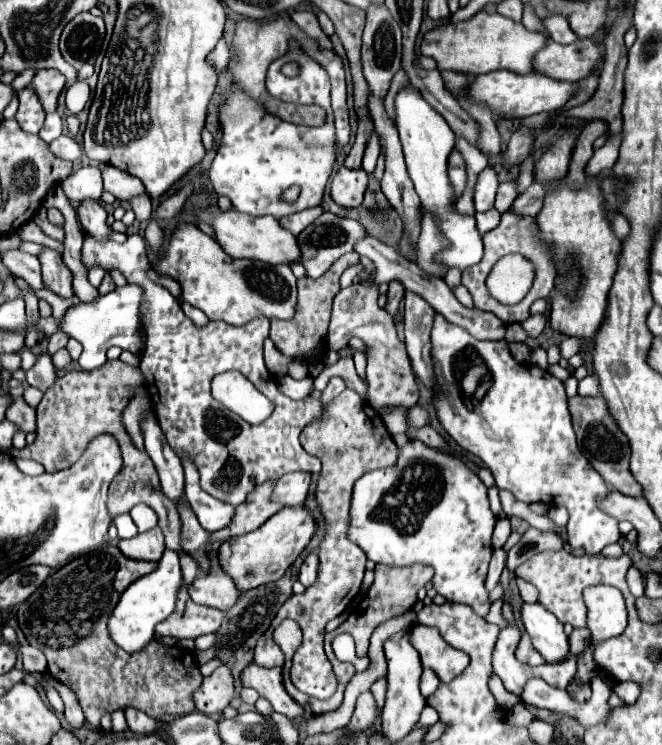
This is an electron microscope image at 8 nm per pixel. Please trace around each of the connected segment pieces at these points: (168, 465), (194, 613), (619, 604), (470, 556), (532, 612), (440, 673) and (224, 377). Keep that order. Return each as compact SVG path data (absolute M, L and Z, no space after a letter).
M152 412L144 418L144 448L158 470L162 492L178 504L178 498L184 498L184 468L178 454L168 446L166 436Z
M186 602L182 612L174 612L172 620L164 620L164 624L156 626L156 634L160 636L176 636L176 638L198 638L208 632L216 632L224 622L224 612L208 606Z
M607 585L590 586L584 590L584 602L594 640L608 640L626 630L628 610L618 589Z
M418 440L408 442L398 462L372 470L356 480L348 538L376 564L408 566L422 562L434 568L434 590L448 602L466 604L486 618L490 592L486 590L488 562L492 556L492 530L496 516L490 510L488 490L482 480L454 456L432 452Z
M522 604L520 616L532 646L546 662L560 662L570 654L568 636L564 634L562 624L542 604Z
M416 624L410 636L412 646L418 650L422 666L436 672L440 682L452 682L456 676L464 672L470 658L462 650L454 650L448 646L436 632L436 628Z
M240 372L218 374L212 380L212 396L248 424L264 422L274 410L272 400L256 390L256 386L252 386L252 382Z

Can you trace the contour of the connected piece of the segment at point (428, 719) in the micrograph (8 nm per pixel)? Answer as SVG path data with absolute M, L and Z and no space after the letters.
M425 706L422 711L422 716L420 716L418 724L416 724L416 728L430 728L430 726L434 726L438 720L439 715L436 714L436 710L431 706Z

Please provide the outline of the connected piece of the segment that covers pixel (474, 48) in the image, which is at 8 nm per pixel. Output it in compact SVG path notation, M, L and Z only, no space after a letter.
M480 10L470 20L460 24L442 24L430 30L420 44L422 56L432 56L438 62L438 70L458 70L466 74L488 74L494 70L508 68L512 72L530 74L534 70L534 56L550 42L542 32L532 32L522 26L522 22L514 22L512 18L500 16L496 12L488 14Z

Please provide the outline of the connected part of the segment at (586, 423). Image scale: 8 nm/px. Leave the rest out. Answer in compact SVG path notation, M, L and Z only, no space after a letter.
M598 394L594 398L582 398L582 396L574 396L568 400L568 410L572 414L572 424L578 436L578 444L580 450L584 452L584 456L590 460L590 464L594 466L596 472L600 472L600 476L604 476L604 480L610 484L612 490L618 490L626 496L632 498L640 498L642 496L642 486L636 482L636 478L632 476L628 464L630 464L630 444L626 434L620 430L620 426L616 424L614 416L608 410L606 400Z

